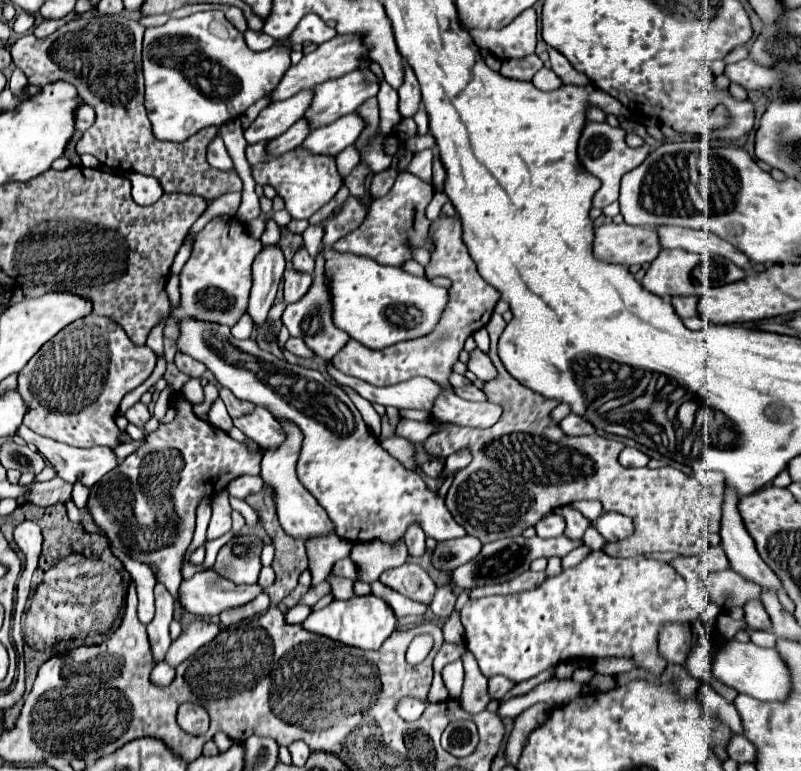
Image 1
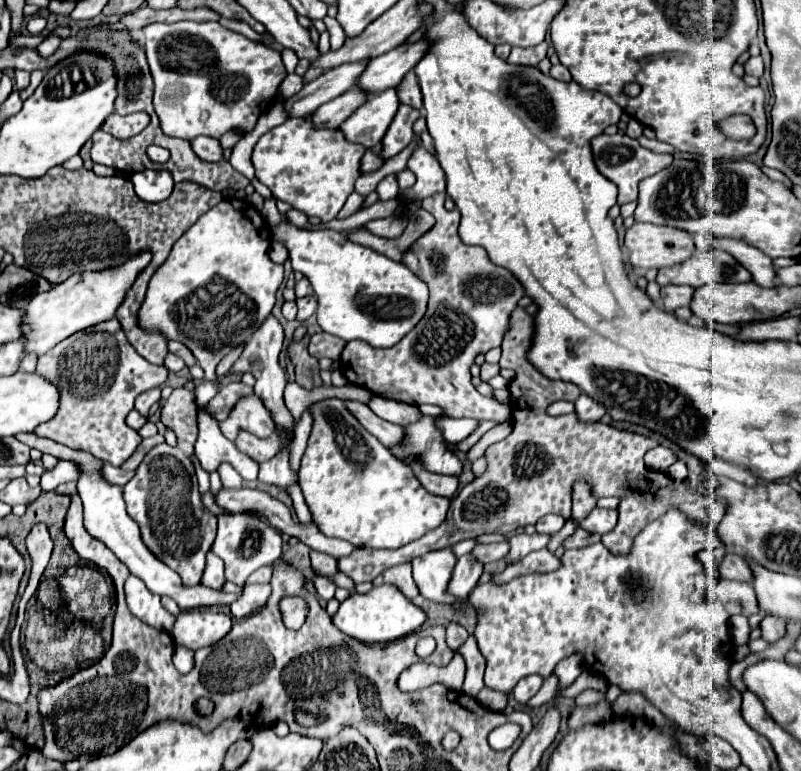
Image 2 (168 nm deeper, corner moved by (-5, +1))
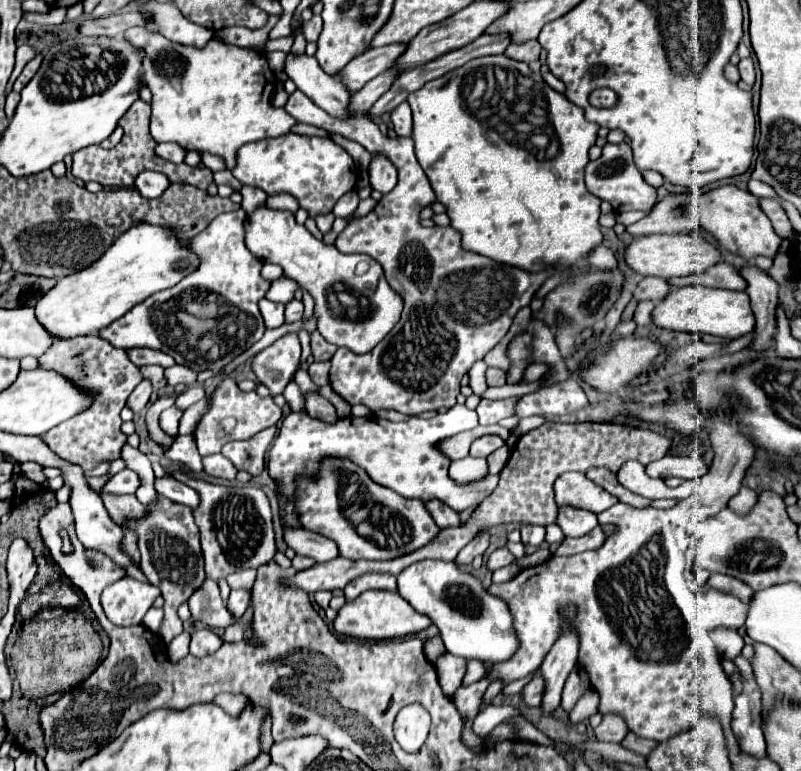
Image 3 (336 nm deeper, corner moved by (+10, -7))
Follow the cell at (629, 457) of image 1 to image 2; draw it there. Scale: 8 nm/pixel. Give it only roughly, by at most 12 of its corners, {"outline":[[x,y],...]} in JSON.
{"outline":[[662,445],[646,451],[644,463],[666,471],[676,455]]}

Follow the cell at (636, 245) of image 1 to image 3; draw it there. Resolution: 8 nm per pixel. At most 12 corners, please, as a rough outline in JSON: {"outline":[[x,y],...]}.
{"outline":[[699,231],[649,235],[627,247],[641,275],[703,273],[723,255]]}

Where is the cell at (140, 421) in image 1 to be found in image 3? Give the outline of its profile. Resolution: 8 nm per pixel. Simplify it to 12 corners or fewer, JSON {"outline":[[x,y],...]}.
{"outline":[[151,381],[137,385],[131,393],[127,405],[135,413],[143,411],[149,403]]}

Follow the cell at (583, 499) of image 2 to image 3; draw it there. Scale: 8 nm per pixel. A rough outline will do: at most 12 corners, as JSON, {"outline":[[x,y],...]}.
{"outline":[[583,473],[557,477],[559,507],[601,513],[617,503]]}

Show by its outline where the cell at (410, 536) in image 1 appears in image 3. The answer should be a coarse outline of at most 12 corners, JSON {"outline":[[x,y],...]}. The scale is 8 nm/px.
{"outline":[[425,559],[397,589],[445,649],[497,665],[519,649],[509,605],[453,561]]}

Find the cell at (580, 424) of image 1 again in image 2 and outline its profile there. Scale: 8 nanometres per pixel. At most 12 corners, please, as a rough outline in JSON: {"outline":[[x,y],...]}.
{"outline":[[580,395],[576,415],[582,423],[596,423],[606,413],[594,399]]}

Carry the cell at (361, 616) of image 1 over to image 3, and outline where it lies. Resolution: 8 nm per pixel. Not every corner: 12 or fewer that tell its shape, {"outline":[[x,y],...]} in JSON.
{"outline":[[365,591],[347,601],[335,631],[395,639],[431,619],[397,591]]}

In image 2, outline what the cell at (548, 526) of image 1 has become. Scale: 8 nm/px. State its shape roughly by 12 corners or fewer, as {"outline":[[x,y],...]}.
{"outline":[[544,515],[536,523],[538,533],[554,535],[564,527],[560,515]]}

